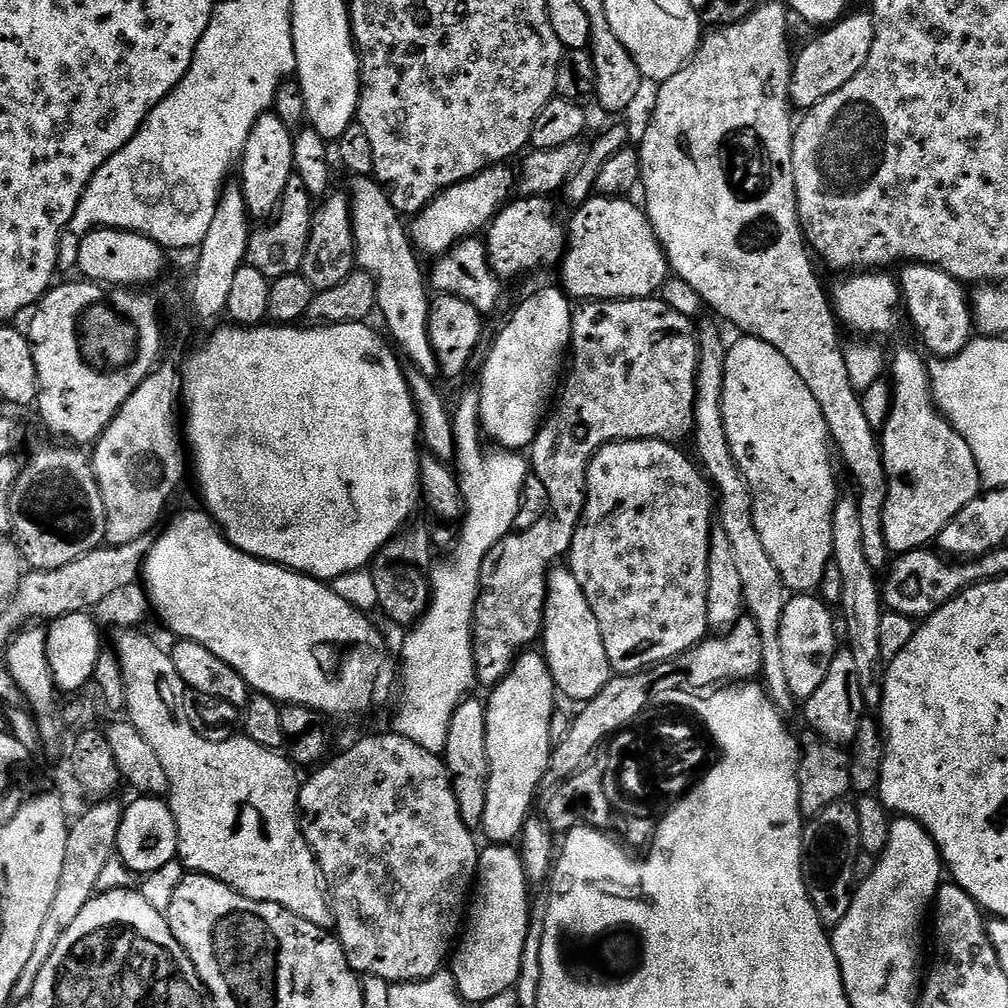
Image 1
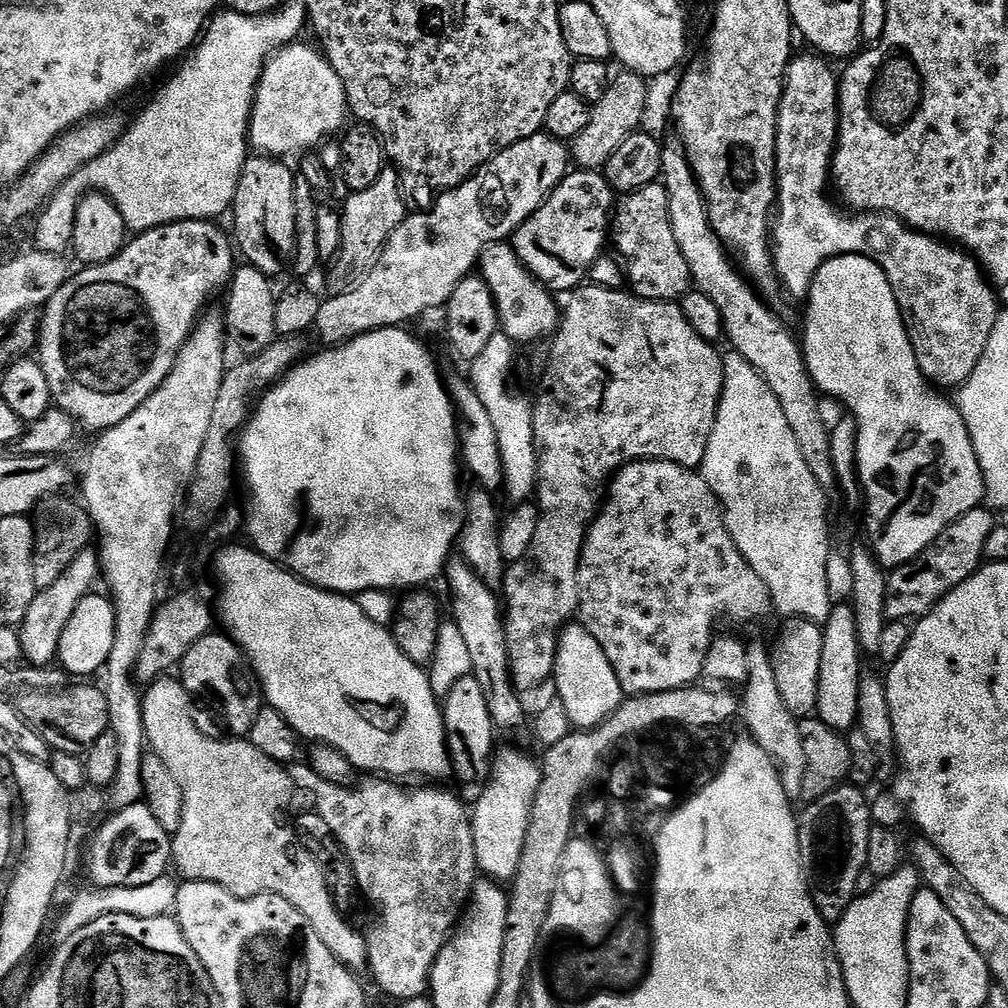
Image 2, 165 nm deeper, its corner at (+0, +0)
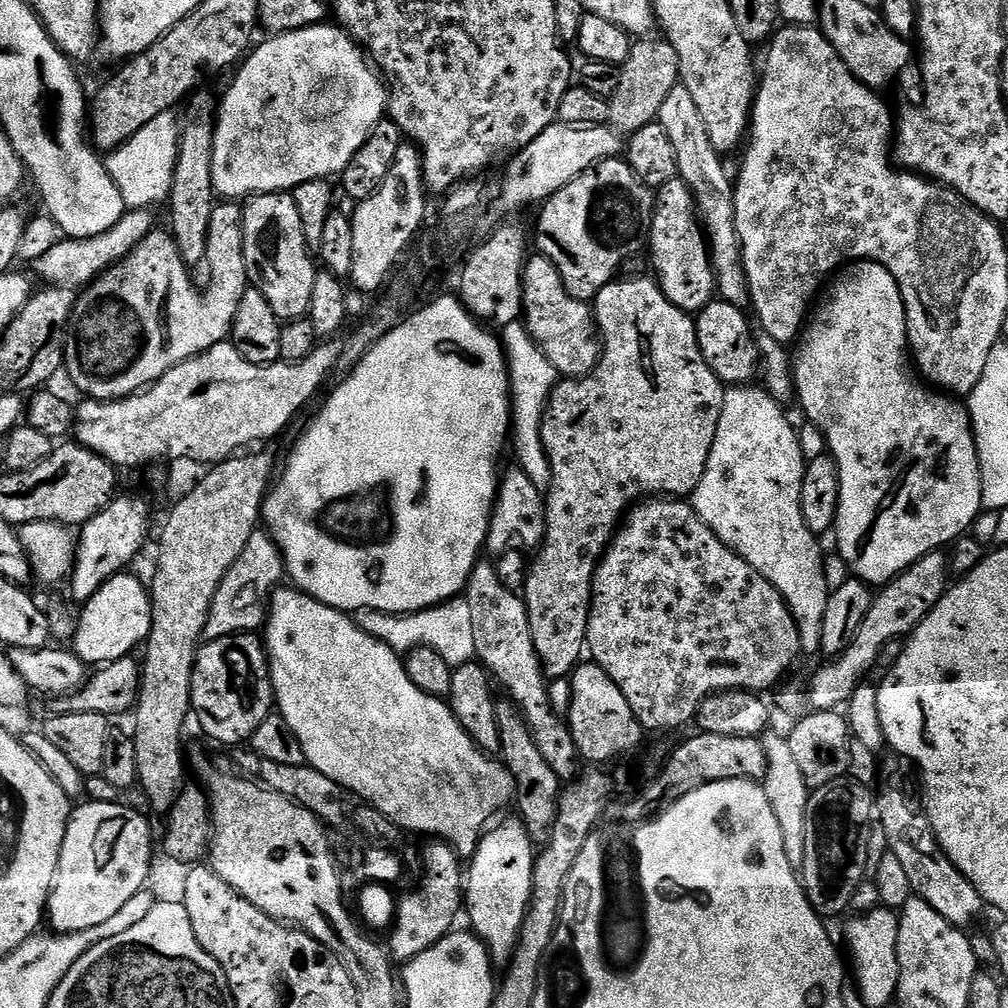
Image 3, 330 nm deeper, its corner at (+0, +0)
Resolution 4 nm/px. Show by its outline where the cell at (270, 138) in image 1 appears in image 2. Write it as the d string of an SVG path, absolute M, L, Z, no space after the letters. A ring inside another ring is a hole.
M259 154L253 155L246 163L244 163L244 169L242 170L242 174L240 175L240 181L238 182L238 190L236 191L236 200L232 203L232 207L230 209L231 215L236 215L236 236L234 232L234 240L238 245L238 252L245 256L247 263L251 265L251 267L257 268L258 270L262 270L262 274L266 274L270 278L277 278L276 276L280 276L284 271L291 269L294 264L294 257L296 255L296 182L298 179L297 173L295 171L292 172L287 168L285 161L280 158L273 158L271 156L262 156Z

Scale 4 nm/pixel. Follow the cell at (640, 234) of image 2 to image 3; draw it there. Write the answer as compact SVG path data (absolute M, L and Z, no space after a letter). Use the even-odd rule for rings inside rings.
M674 179L666 182L656 193L656 212L652 215L652 229L647 247L652 248L654 279L660 288L678 306L689 314L702 311L717 295L716 275L712 269L712 256L708 252L708 237L696 210L696 200L686 182Z

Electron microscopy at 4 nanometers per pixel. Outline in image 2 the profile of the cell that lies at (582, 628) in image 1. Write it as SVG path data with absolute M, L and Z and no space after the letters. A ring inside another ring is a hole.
M569 622L560 629L555 684L555 695L565 706L571 727L576 730L597 728L626 699L618 682L618 674L614 674L614 666L610 666L610 658L606 658L602 646L594 642L590 630L583 628L579 622Z

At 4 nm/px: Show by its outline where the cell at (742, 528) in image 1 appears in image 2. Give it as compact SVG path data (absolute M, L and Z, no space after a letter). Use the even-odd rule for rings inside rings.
M754 642L748 644L750 658L750 674L748 681L742 686L742 721L748 727L751 739L756 741L762 750L772 759L778 778L782 782L782 790L790 798L802 797L802 774L806 774L806 750L802 746L800 720L792 714L782 700L778 690L772 665L772 653L766 647Z

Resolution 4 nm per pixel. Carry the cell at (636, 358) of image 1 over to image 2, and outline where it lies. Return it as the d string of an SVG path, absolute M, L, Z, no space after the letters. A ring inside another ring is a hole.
M592 283L575 289L567 297L568 305L563 305L560 326L550 340L552 349L540 380L540 393L532 404L534 442L540 458L539 520L528 555L507 565L502 585L512 686L521 694L553 679L560 629L577 615L580 606L580 552L610 478L634 460L669 460L683 468L699 469L724 385L724 362L721 353L716 353L717 345L694 334L694 326L686 322L679 303L644 300L628 290L615 292Z

